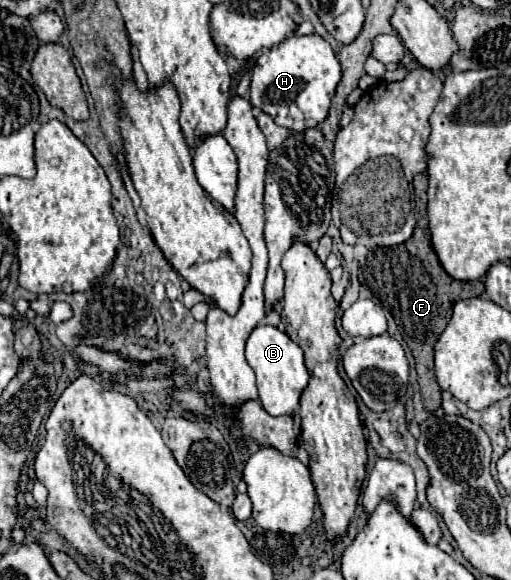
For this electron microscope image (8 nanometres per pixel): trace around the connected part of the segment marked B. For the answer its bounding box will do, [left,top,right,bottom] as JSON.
[245,324,309,416]

